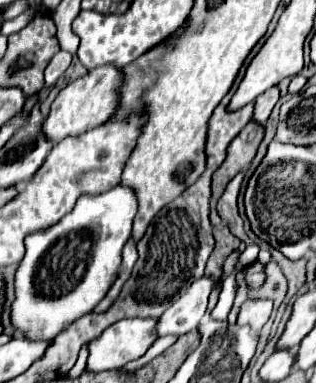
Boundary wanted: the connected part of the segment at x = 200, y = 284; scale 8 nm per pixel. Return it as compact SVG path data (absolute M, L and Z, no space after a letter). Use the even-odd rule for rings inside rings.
M202 277L198 281L194 281L188 291L174 301L166 313L158 319L156 323L156 335L164 337L164 335L184 335L192 329L198 327L206 305L208 305L208 295L212 291L214 281L208 277Z

